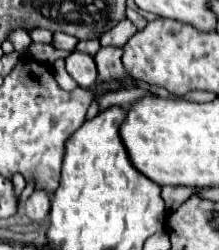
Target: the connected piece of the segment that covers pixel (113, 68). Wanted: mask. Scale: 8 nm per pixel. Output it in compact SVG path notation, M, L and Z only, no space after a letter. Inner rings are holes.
M101 48L93 58L97 62L97 70L99 70L99 82L107 82L113 78L125 80L127 86L135 86L135 82L129 80L129 74L125 72L123 64L121 64L121 56L123 56L123 48Z

